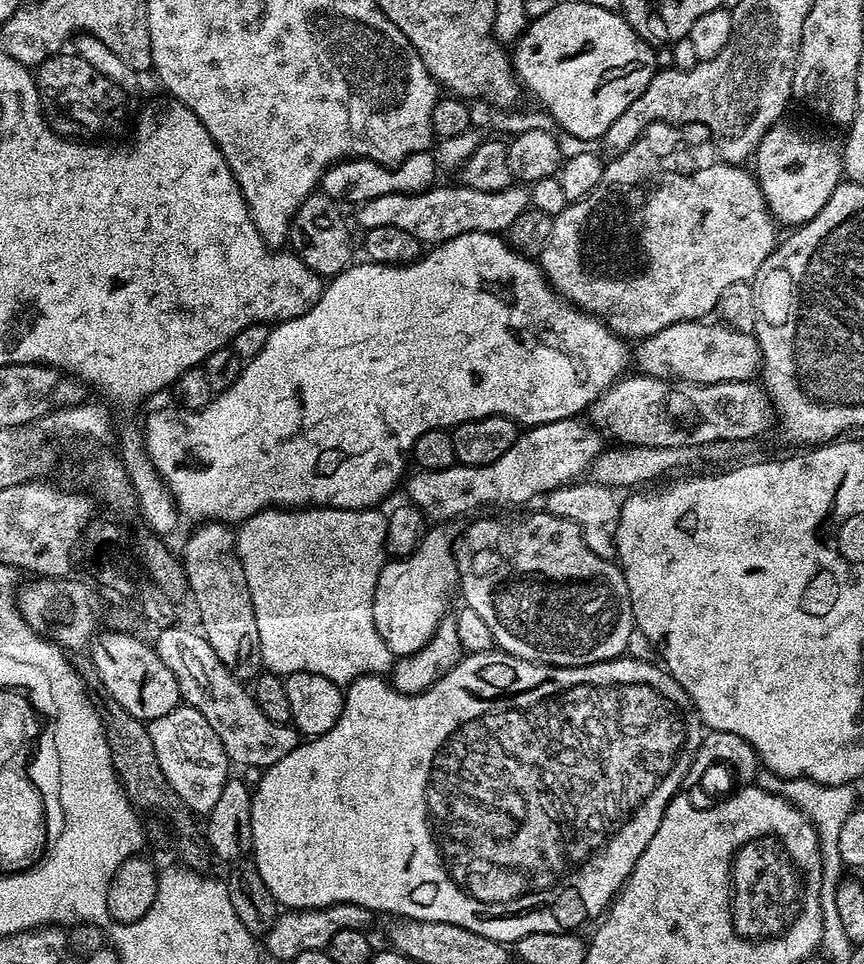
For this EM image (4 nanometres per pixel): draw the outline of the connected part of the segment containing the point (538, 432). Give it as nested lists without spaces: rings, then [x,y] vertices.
[[[580,418],[537,424],[521,431],[514,446],[510,446],[510,450],[506,450],[502,458],[486,466],[470,466],[457,462],[446,470],[413,471],[413,476],[407,477],[407,499],[429,521],[448,522],[444,520],[464,516],[483,504],[524,504],[535,496],[544,498],[555,488],[573,483],[589,471],[601,454],[600,439],[602,440],[601,433],[591,423]]]

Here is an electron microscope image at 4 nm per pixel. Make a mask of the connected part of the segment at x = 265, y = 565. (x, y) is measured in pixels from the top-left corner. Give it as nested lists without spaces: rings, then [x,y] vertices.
[[[305,506],[302,508],[265,508],[243,521],[236,532],[236,553],[246,570],[246,586],[250,586],[250,598],[254,606],[254,618],[258,622],[258,642],[260,643],[260,663],[267,671],[275,672],[283,678],[295,672],[322,674],[330,682],[347,686],[359,676],[384,674],[394,663],[392,652],[382,642],[378,626],[374,626],[374,586],[378,586],[378,572],[386,563],[386,545],[388,542],[388,518],[380,510],[357,510],[355,508],[338,508],[335,506]]]

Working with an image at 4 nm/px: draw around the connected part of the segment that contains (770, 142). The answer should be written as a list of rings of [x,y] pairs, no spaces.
[[[781,122],[775,128],[771,128],[756,147],[754,175],[766,198],[768,208],[772,211],[773,220],[781,225],[799,226],[814,219],[822,210],[822,206],[830,202],[834,190],[842,182],[842,156],[837,149],[835,152],[826,141],[819,140],[816,136],[807,136],[804,132],[795,132],[794,129],[787,128],[786,124]]]

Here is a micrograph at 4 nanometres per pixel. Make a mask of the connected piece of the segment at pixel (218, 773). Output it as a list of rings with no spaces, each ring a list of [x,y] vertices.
[[[181,706],[170,710],[170,714],[162,714],[162,718],[147,721],[150,742],[154,742],[154,754],[166,782],[176,791],[178,798],[193,814],[207,814],[214,810],[214,802],[222,795],[222,786],[230,779],[230,761],[222,742],[218,742],[218,734],[210,730],[210,722],[198,714],[198,710]]]

